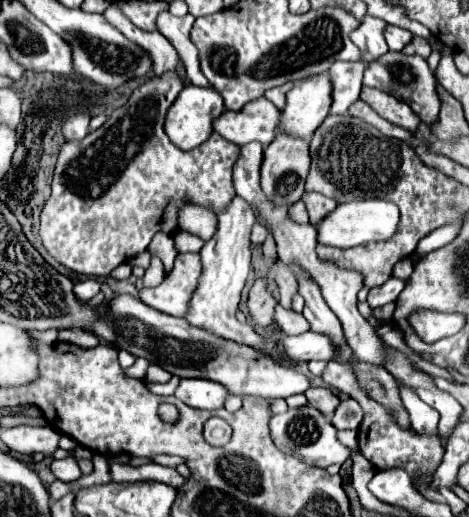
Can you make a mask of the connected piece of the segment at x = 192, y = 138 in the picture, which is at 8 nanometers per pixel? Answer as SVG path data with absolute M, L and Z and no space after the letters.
M188 84L180 96L176 98L176 102L172 104L172 108L168 110L166 116L166 134L172 140L172 144L176 144L182 150L192 150L196 146L200 146L212 132L214 132L214 120L224 112L224 98L220 96L220 92L212 86L200 88L194 84Z

